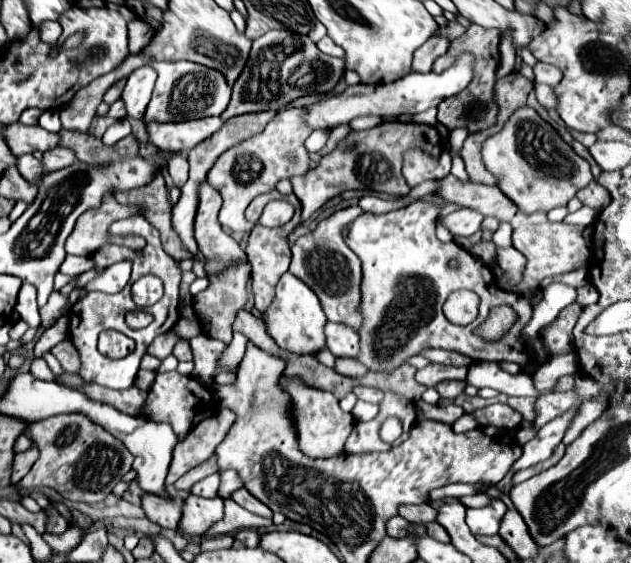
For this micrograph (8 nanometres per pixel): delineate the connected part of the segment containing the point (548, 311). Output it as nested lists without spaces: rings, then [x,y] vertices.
[[[551,283],[543,289],[543,299],[541,303],[535,307],[533,317],[529,321],[529,325],[525,327],[525,341],[529,341],[531,337],[535,337],[537,331],[541,331],[541,327],[549,325],[551,321],[555,321],[555,317],[571,303],[575,303],[575,289],[565,285],[565,283]]]

